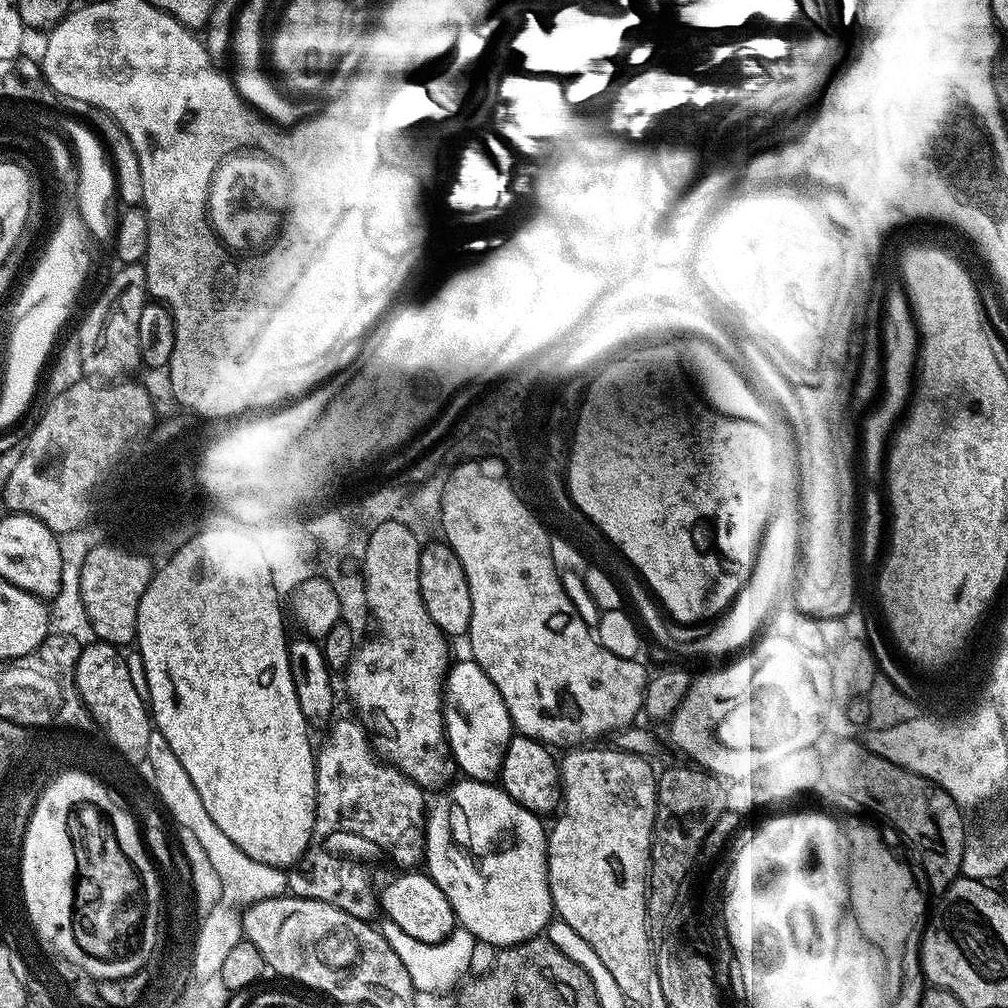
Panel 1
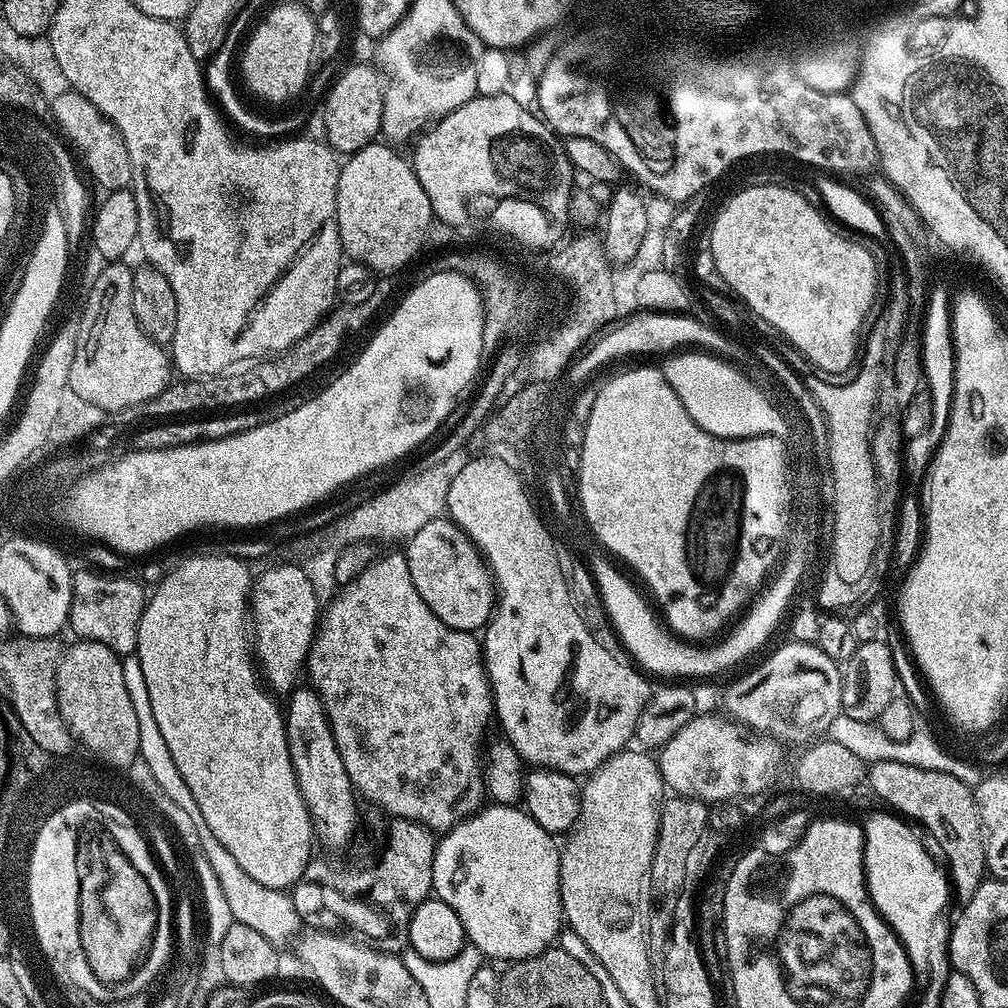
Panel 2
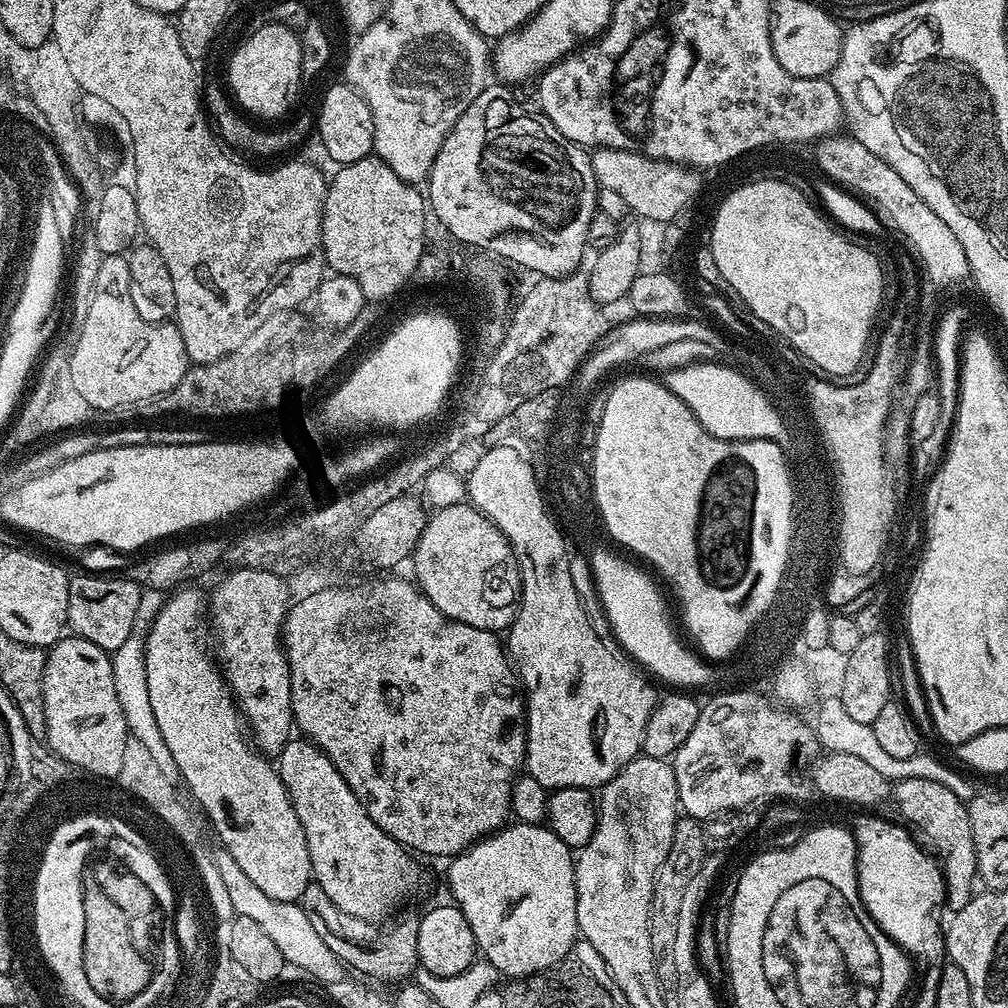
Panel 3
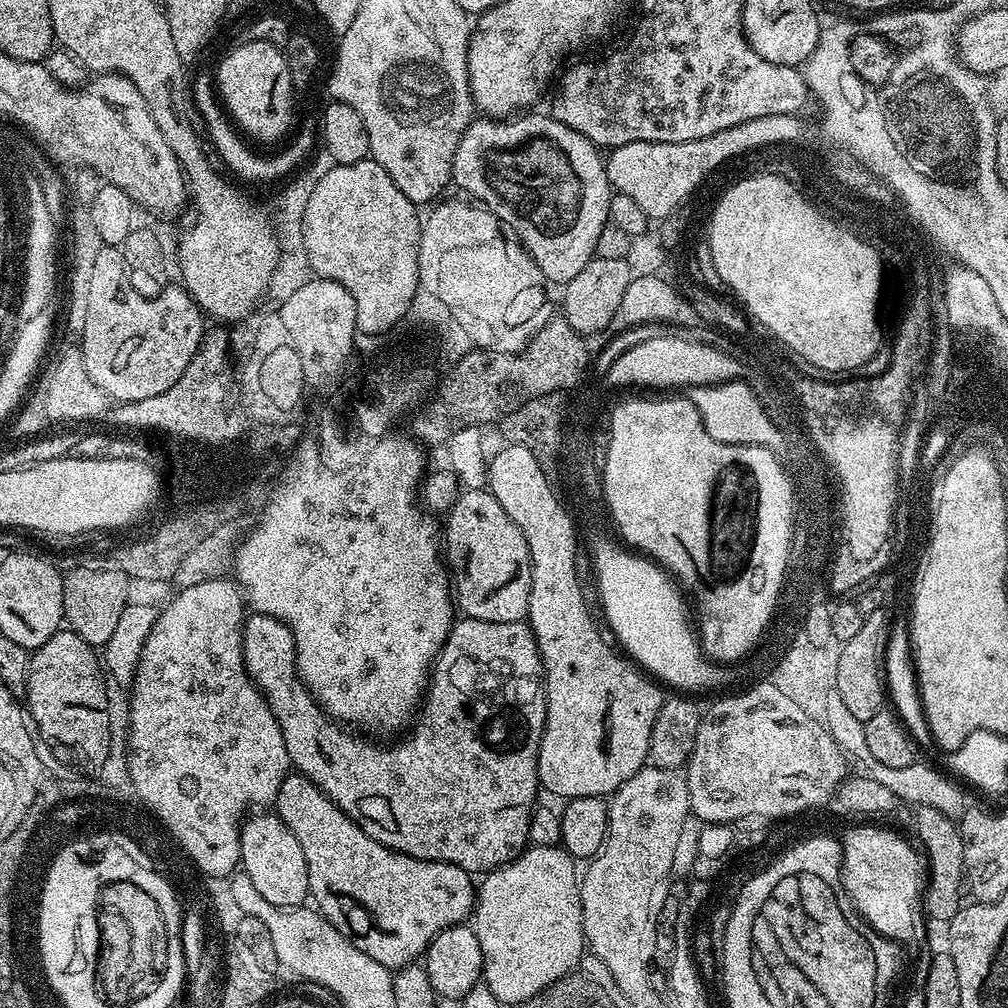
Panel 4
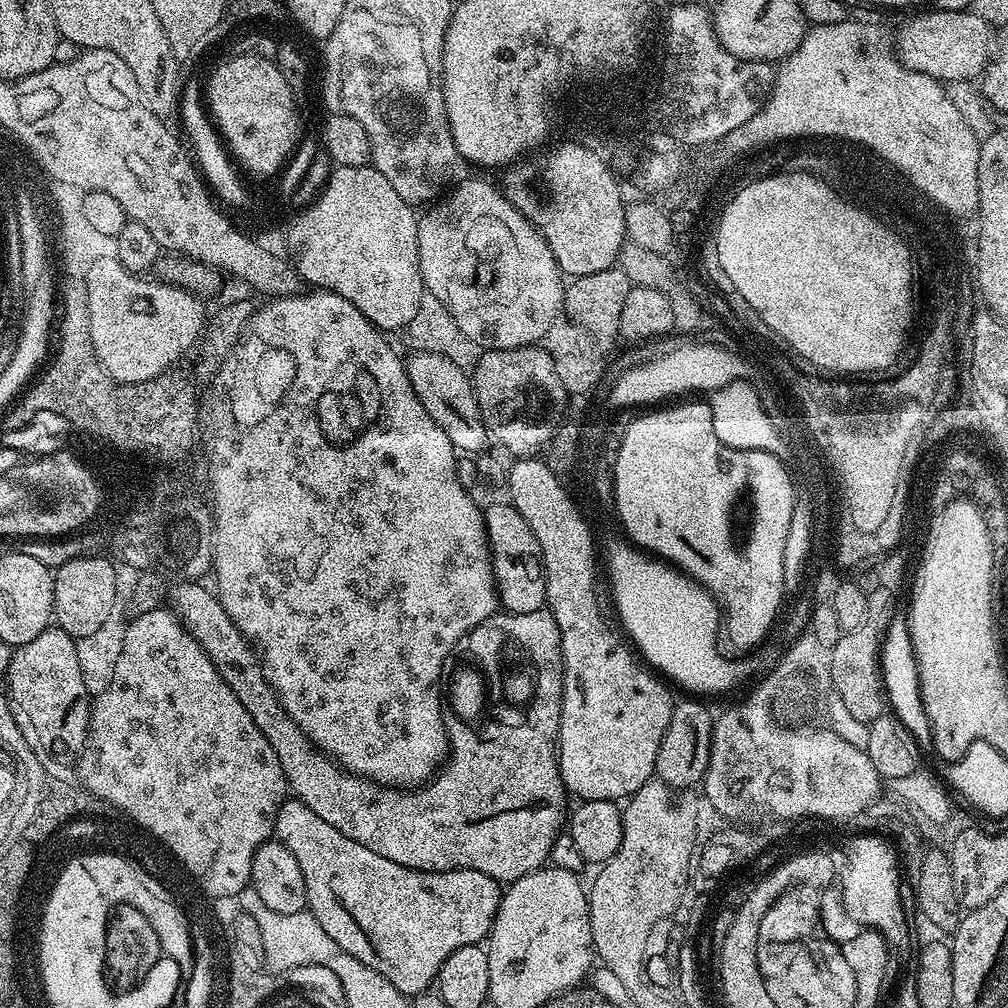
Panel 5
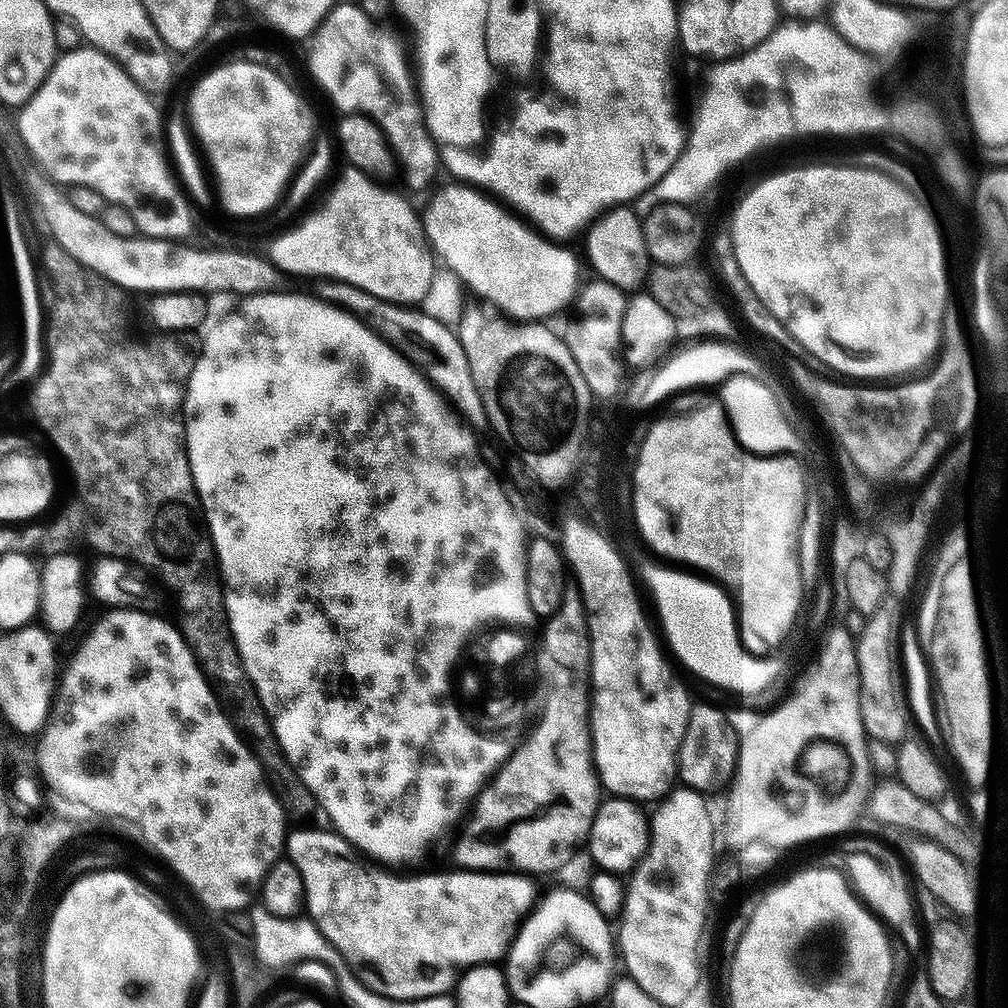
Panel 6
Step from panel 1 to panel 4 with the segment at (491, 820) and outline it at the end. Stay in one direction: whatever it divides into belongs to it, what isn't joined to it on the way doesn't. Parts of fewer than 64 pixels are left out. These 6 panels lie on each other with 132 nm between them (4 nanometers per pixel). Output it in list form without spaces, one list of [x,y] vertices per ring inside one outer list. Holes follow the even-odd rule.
[[[532,846],[521,852],[511,864],[506,864],[503,868],[494,868],[483,877],[484,885],[479,885],[474,905],[474,921],[476,920],[474,931],[484,955],[483,983],[488,985],[491,992],[500,1000],[501,1005],[508,1006],[508,1004],[512,1004],[512,1006],[519,1006],[526,998],[538,994],[546,986],[553,984],[554,981],[561,980],[563,976],[569,975],[575,969],[572,967],[575,964],[577,967],[581,963],[582,957],[586,952],[586,941],[584,938],[584,915],[580,909],[580,880],[578,879],[578,868],[576,872],[575,866],[577,867],[573,857],[569,856],[563,847]]]

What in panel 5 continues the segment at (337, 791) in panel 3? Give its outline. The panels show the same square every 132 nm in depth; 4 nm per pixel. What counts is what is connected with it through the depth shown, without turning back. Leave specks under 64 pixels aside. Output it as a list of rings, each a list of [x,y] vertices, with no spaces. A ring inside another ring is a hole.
[[[295,798],[285,799],[284,805],[280,807],[280,812],[276,815],[274,836],[286,846],[286,850],[290,850],[290,854],[294,854],[294,858],[298,858],[298,866],[302,866],[302,878],[306,882],[307,911],[311,912],[314,918],[318,918],[322,930],[326,930],[326,934],[330,934],[330,938],[334,938],[334,942],[338,942],[338,946],[342,946],[342,950],[346,950],[346,954],[358,958],[358,962],[370,966],[370,970],[378,970],[378,974],[382,974],[382,978],[386,978],[386,982],[390,982],[390,986],[397,988],[403,996],[415,998],[421,993],[427,993],[439,977],[446,958],[450,958],[450,954],[454,954],[454,950],[462,950],[462,946],[480,944],[489,939],[492,924],[496,921],[496,911],[500,908],[502,888],[497,881],[478,870],[459,868],[453,872],[419,872],[413,868],[398,866],[398,862],[390,862],[390,858],[382,858],[378,854],[374,854],[374,850],[366,850],[366,846],[358,846],[358,842],[354,842],[350,838],[346,838],[346,834],[334,830],[334,826],[326,826],[326,822],[322,822],[322,818],[318,818],[318,814],[314,814],[314,810],[310,810],[310,806],[306,806],[301,800]]]

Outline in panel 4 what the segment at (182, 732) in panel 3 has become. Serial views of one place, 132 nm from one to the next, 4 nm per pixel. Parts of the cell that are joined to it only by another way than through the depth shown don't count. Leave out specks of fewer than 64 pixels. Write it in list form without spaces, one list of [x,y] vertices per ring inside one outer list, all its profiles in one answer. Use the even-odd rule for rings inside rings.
[[[252,814],[243,821],[240,830],[242,871],[250,878],[250,882],[254,882],[254,890],[258,890],[266,902],[279,908],[299,908],[310,896],[302,846],[298,846],[298,838],[294,838],[294,834],[281,822],[279,816],[264,815],[268,814]]]

